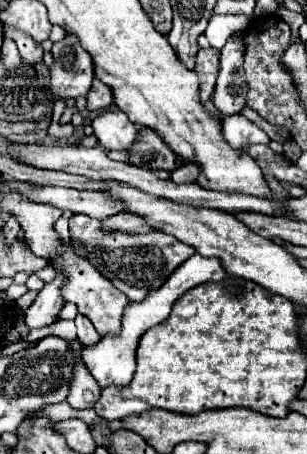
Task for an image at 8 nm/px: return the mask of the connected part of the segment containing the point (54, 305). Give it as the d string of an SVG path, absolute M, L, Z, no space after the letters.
M58 272L52 282L44 286L44 290L36 296L34 304L26 310L26 326L28 328L42 328L52 324L58 318L58 312L64 306L62 298L62 284L64 284L64 274Z

